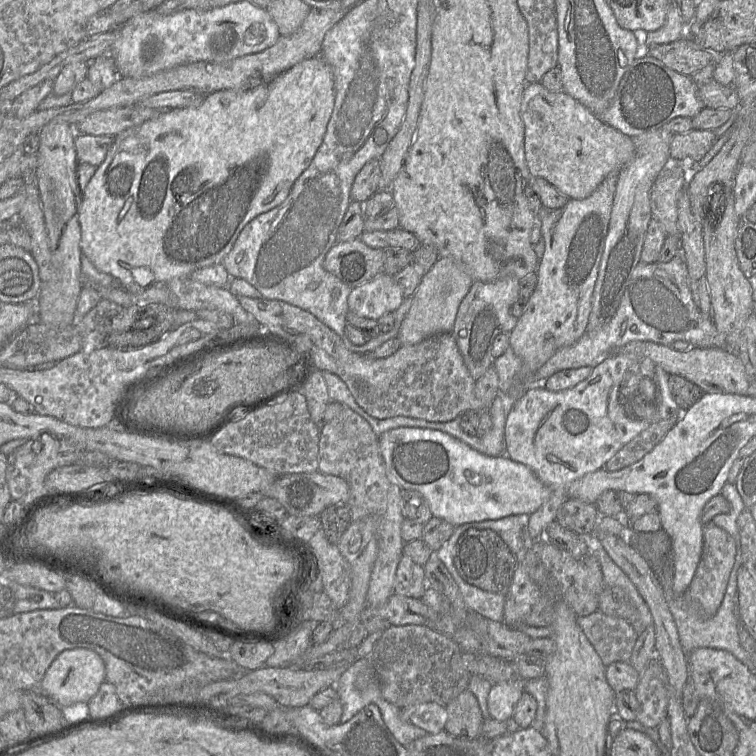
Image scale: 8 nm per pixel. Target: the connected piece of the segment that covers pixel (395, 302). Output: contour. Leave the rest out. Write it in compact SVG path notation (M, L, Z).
M386 272L355 287L348 297L349 312L378 320L384 314L395 312L405 299L401 287Z

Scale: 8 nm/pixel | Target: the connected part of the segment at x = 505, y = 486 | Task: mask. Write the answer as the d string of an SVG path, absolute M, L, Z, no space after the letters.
M400 427L379 436L380 452L388 479L401 489L414 490L427 500L432 516L455 527L485 520L497 520L512 515L530 515L548 499L549 489L534 472L508 456L490 457L472 449L453 436L432 429Z

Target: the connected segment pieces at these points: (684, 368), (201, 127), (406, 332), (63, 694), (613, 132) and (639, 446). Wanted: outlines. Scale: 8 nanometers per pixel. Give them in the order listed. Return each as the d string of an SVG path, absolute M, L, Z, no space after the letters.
M647 341L631 342L615 354L635 354L644 356L659 365L669 375L681 376L698 385L707 394L747 394L751 379L741 359L725 348L692 348L686 352L678 352L670 346L659 345Z
M316 55L303 59L268 83L246 90L214 91L206 95L197 106L167 110L139 126L118 133L105 159L97 167L82 193L79 209L82 254L98 270L113 276L129 293L141 293L159 282L190 277L198 269L222 263L243 228L256 216L281 204L289 195L296 179L310 165L323 141L334 100L335 85L331 68L320 55Z
M441 257L424 274L413 295L413 303L401 324L397 339L404 345L415 345L441 333L452 333L462 300L471 289L474 280L466 268L451 257Z
M86 648L64 650L51 663L40 682L40 691L60 708L79 702L88 703L106 680L105 664L101 656Z
M540 82L526 85L520 113L525 127L525 159L530 175L547 180L569 199L587 198L610 173L621 171L635 155L633 138L603 122L566 92L549 91Z
M670 419L650 425L619 450L605 464L604 469L616 472L639 462L664 439L677 422L677 419Z

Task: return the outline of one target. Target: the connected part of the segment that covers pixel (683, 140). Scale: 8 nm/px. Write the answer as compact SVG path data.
M696 130L674 134L670 144L670 161L691 158L698 162L713 146L717 135L713 130Z

